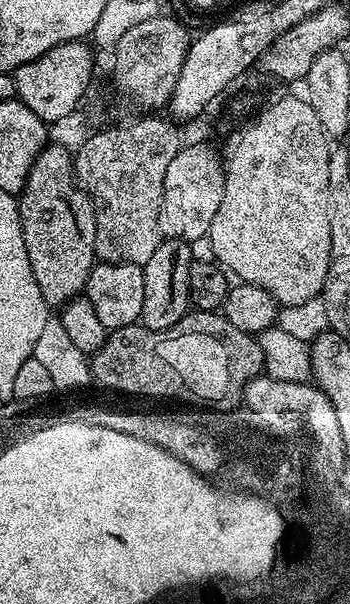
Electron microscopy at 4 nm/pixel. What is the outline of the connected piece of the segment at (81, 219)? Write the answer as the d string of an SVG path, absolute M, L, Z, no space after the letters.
M49 143L44 146L44 150L37 155L36 161L30 167L30 175L26 179L24 189L18 195L18 204L20 206L20 222L22 223L22 239L26 239L26 255L30 255L30 267L34 271L34 279L38 279L38 291L42 291L42 299L46 299L48 306L63 307L66 302L73 301L87 290L92 267L98 261L96 255L96 204L92 202L88 192L80 188L74 176L74 157L70 149L68 153L66 146L55 145L55 143Z

